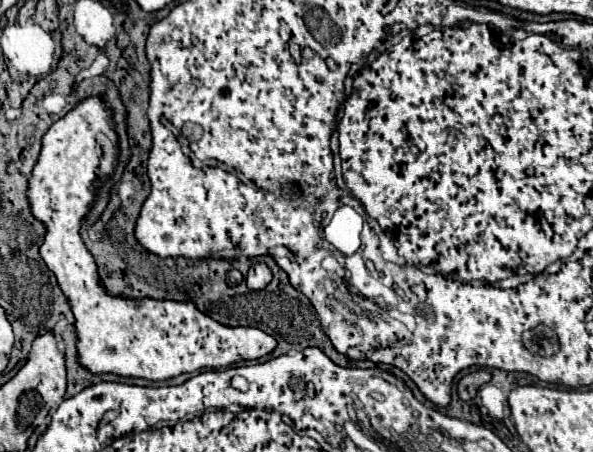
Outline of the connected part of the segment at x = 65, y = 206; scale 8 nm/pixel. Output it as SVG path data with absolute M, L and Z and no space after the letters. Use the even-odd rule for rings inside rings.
M101 94L79 100L75 108L45 132L41 154L33 166L31 182L27 184L31 212L47 230L39 254L71 302L77 358L83 362L83 368L91 374L109 372L127 378L169 380L183 372L227 368L235 362L269 354L277 346L273 336L253 326L223 326L209 314L203 314L195 302L155 298L123 302L123 298L111 298L111 294L103 290L97 264L81 238L81 224L97 200L101 186L99 162L103 158L103 148L99 144L99 134L119 148L113 110Z

